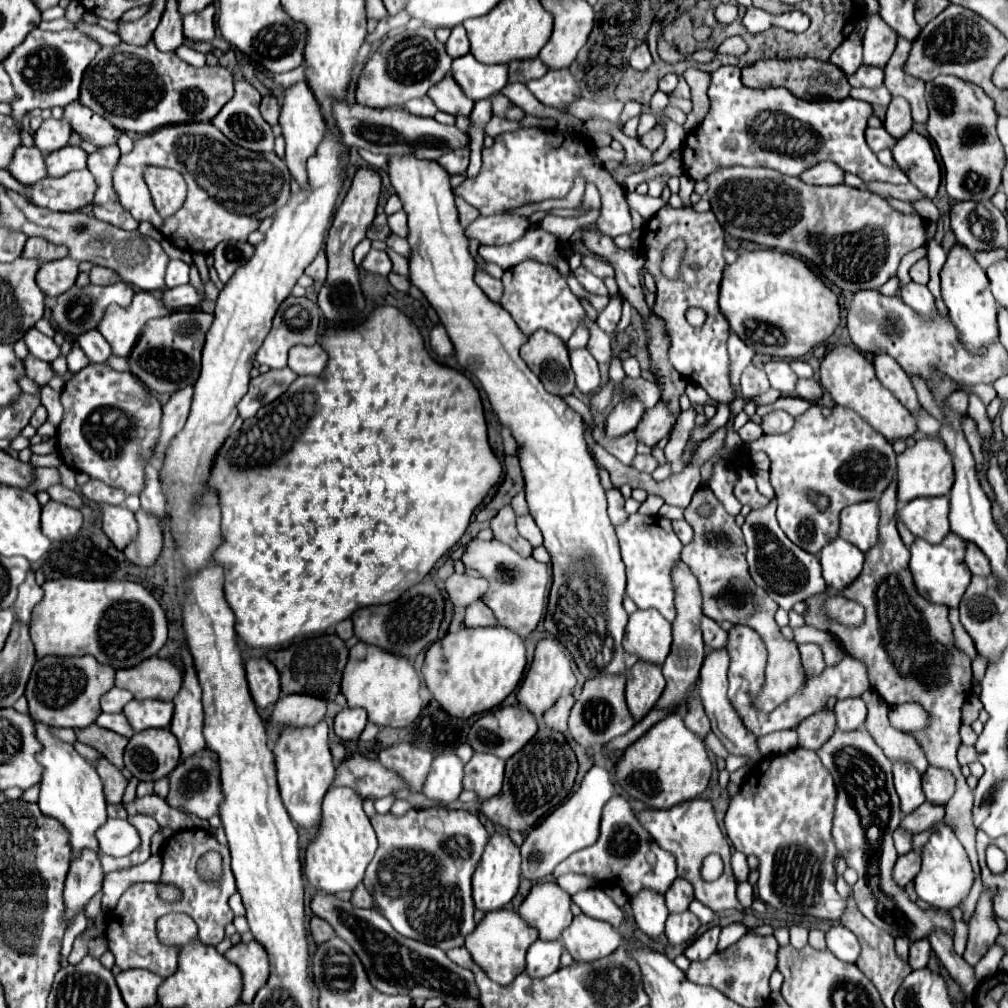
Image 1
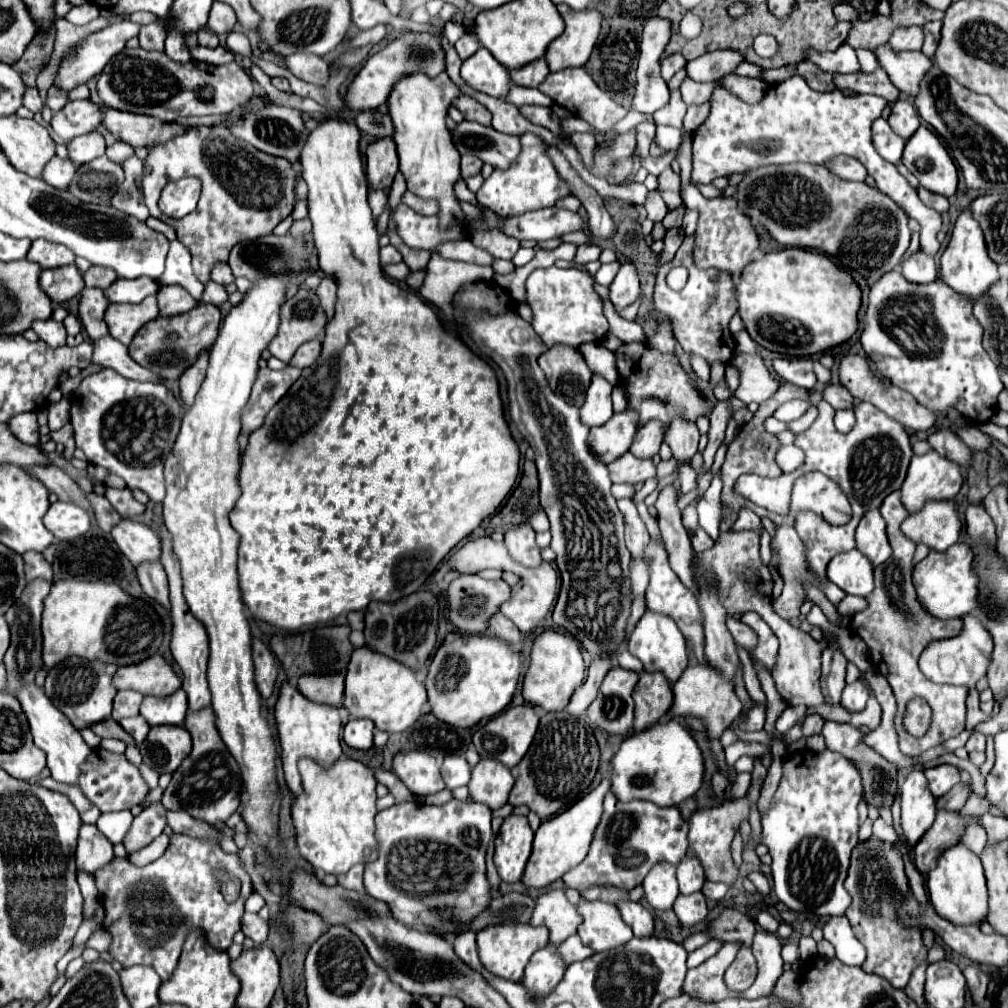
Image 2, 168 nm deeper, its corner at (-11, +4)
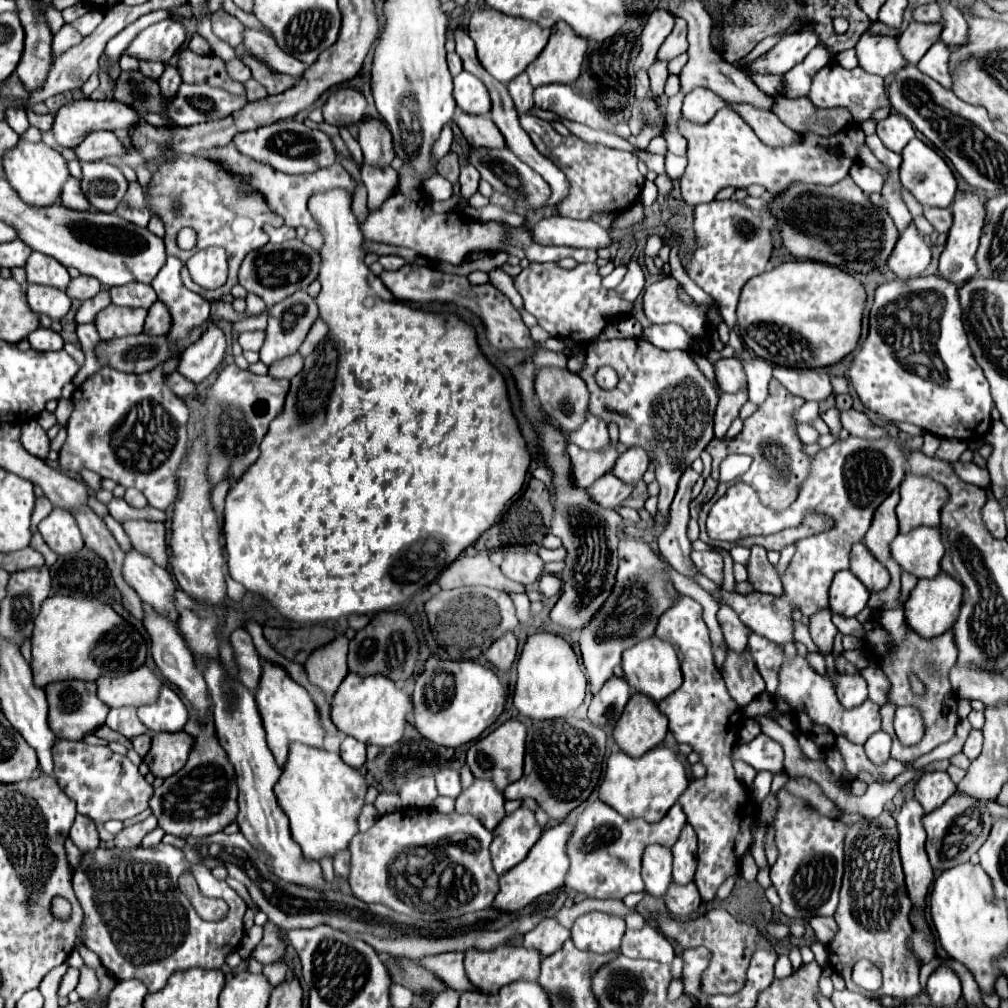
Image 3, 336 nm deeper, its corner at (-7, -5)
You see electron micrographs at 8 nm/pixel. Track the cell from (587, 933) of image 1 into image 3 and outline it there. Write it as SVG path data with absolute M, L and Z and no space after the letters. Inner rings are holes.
M590 911L588 915L576 919L572 927L572 941L582 951L606 955L620 949L624 931L626 923L622 917L602 911Z

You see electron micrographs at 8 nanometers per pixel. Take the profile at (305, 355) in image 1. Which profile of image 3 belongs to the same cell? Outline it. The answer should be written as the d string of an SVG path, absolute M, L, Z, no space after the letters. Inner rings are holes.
M296 353L296 355L284 357L276 363L272 363L268 375L276 377L276 379L292 379L292 377L296 377L296 373L300 373L302 367L304 367L304 357L300 357L300 353Z

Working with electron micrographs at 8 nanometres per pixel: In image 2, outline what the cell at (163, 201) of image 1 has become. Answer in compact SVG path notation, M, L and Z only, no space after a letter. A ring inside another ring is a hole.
M182 178L168 184L160 196L160 210L172 218L184 218L196 208L200 188L202 184L194 178Z

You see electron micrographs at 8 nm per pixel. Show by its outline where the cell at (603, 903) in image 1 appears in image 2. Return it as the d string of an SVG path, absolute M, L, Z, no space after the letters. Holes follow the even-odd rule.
M626 902L626 904L620 904L618 908L622 912L624 922L632 928L636 938L652 936L652 932L654 932L654 916L652 916L652 912L648 908L644 908L638 902Z

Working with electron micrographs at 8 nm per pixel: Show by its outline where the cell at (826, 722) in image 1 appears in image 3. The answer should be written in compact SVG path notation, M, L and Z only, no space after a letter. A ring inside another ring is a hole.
M824 609L810 619L810 637L816 643L820 655L830 655L832 653L836 633L838 633L838 629L830 621L830 609Z

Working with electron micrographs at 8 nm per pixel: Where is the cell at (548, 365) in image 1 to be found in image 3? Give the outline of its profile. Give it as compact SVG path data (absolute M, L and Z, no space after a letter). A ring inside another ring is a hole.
M542 367L536 373L536 395L544 411L564 429L574 431L588 411L588 389L580 375L568 369Z

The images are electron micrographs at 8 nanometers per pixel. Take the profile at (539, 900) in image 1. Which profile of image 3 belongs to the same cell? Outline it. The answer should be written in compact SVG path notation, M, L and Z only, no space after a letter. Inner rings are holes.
M552 917L552 919L540 921L540 925L536 925L532 931L528 931L524 935L522 945L528 949L540 951L546 957L546 955L552 955L554 951L558 951L566 939L570 939L570 931L564 929L556 921L556 917Z

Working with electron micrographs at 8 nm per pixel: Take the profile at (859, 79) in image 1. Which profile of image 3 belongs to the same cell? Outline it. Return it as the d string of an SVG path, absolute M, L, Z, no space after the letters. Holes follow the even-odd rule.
M848 49L848 51L838 53L836 59L838 59L838 63L844 65L846 69L854 69L854 67L858 67L858 59L856 59L856 51L854 51L854 49Z

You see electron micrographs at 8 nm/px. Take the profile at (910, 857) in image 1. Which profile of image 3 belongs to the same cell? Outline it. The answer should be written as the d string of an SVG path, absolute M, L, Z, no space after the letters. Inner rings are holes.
M954 793L940 809L928 813L924 819L924 829L928 833L926 839L926 853L934 871L944 871L966 863L974 851L988 839L992 821L988 817L988 809L978 799L966 797L962 793Z

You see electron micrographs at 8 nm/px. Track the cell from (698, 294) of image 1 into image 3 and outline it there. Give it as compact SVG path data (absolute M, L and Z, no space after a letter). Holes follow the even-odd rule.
M664 275L644 291L644 315L650 323L676 323L694 339L702 341L708 335L706 313L710 305L686 305L678 297L678 281Z

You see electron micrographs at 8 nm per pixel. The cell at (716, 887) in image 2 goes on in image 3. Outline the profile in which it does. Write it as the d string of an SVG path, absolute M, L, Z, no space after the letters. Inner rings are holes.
M678 595L668 611L664 611L656 625L656 635L674 645L684 683L678 691L658 703L660 711L670 721L670 731L678 743L688 743L696 753L700 753L706 765L706 777L694 779L680 797L680 805L686 813L688 823L698 835L698 869L696 887L704 901L716 897L718 887L726 875L740 873L740 859L748 853L752 843L750 827L756 819L756 805L748 797L742 783L736 779L730 751L736 745L736 735L740 725L730 725L730 719L738 713L738 705L726 691L722 675L714 667L712 645L708 637L708 627L702 619L702 607L688 595Z

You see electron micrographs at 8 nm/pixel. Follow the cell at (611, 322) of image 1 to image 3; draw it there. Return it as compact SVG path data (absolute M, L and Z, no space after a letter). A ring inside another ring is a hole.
M630 261L628 273L626 273L624 281L616 287L616 293L620 293L620 297L624 297L624 301L634 301L642 293L642 289L644 289L644 271L638 261Z

